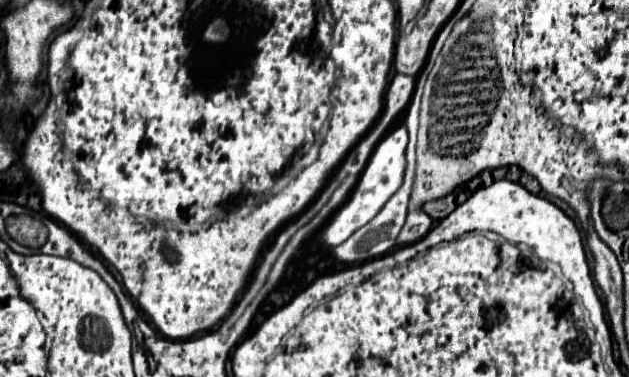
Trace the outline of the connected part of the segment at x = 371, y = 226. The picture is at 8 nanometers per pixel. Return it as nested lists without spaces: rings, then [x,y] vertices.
[[[409,143],[407,147],[407,159],[411,163],[409,171],[405,171],[405,183],[401,185],[401,189],[393,195],[393,199],[387,203],[385,211],[381,211],[381,215],[377,215],[377,219],[373,219],[373,223],[367,223],[365,227],[361,227],[361,231],[355,231],[345,243],[341,243],[339,247],[333,249],[333,255],[337,261],[341,263],[347,263],[347,265],[353,265],[353,263],[363,263],[367,259],[375,259],[375,257],[381,257],[383,253],[391,251],[395,245],[397,245],[397,237],[405,225],[405,219],[407,219],[407,205],[409,205],[409,197],[411,197],[411,191],[413,191],[413,183],[415,183],[415,149],[417,145]]]

